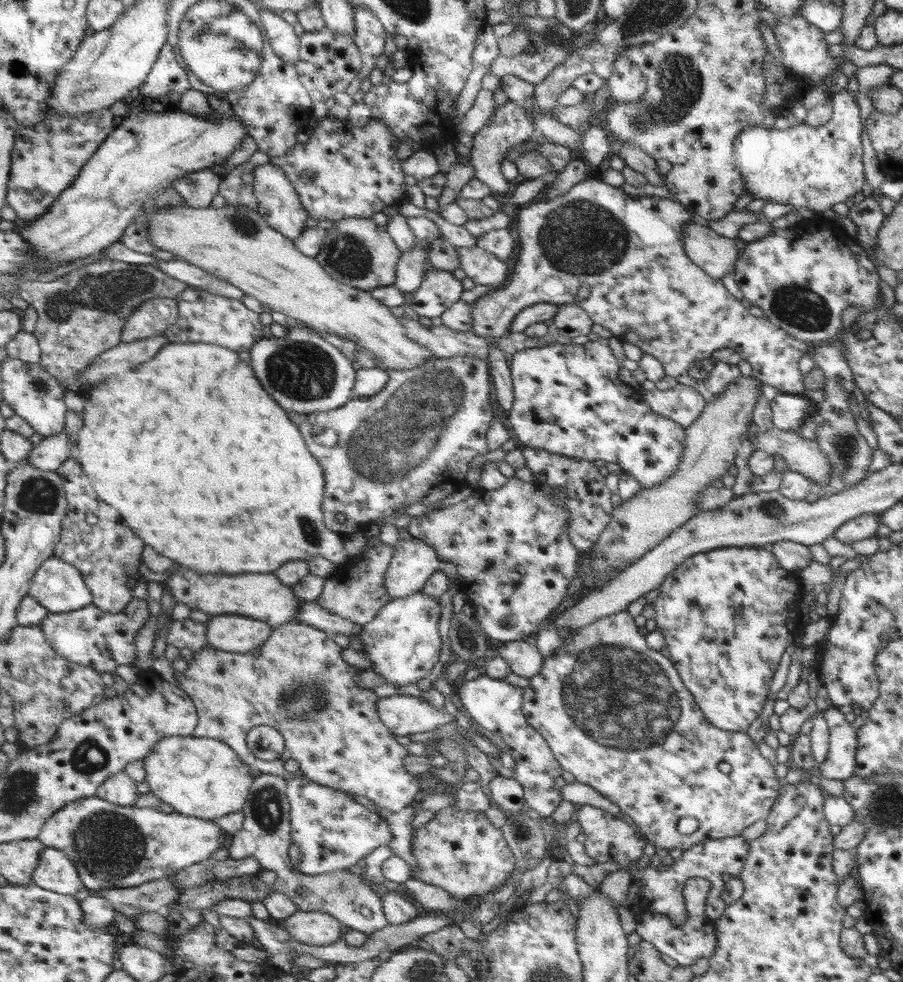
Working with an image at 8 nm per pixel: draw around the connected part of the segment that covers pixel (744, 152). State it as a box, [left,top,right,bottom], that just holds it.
[733,88,863,212]

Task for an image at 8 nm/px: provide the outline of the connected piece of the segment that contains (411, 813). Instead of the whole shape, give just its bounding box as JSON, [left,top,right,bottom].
[385,798,421,870]

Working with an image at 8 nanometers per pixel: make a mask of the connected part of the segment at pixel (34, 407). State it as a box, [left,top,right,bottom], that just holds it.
[3,356,65,438]

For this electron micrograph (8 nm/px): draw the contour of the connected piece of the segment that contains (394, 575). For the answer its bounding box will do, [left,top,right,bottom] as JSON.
[387,538,441,600]

